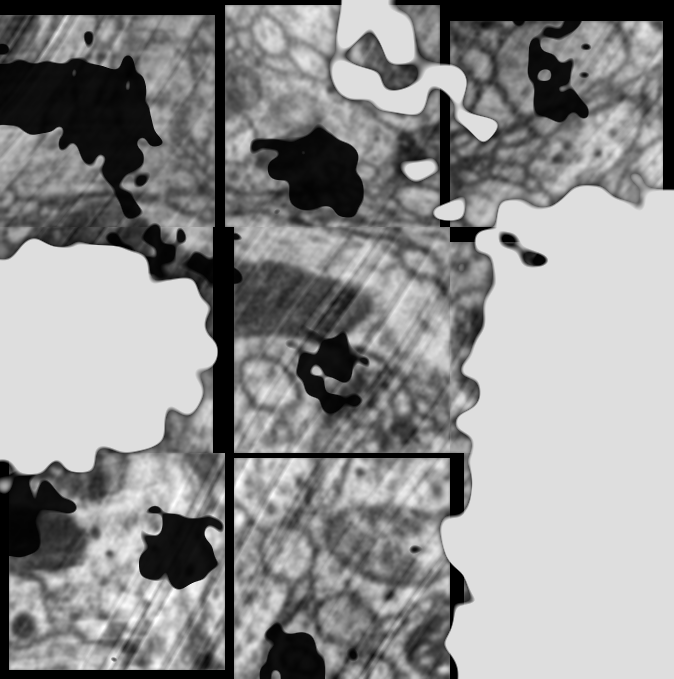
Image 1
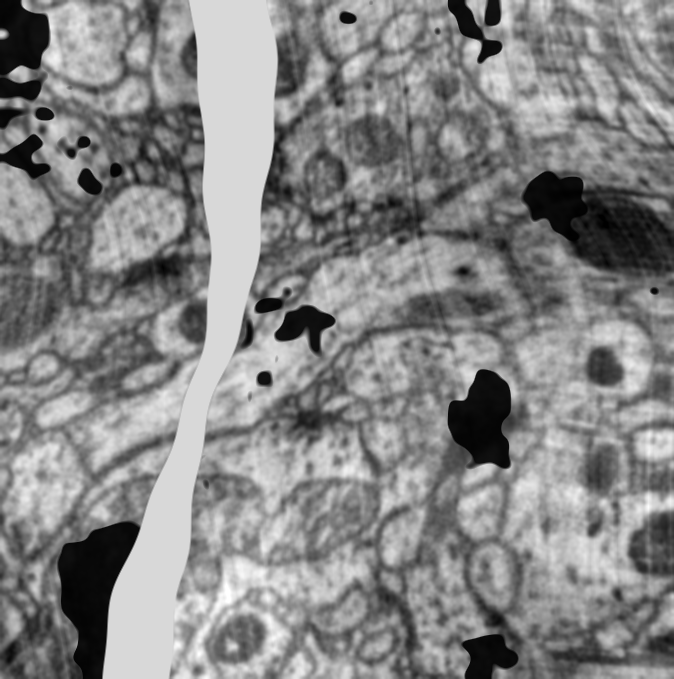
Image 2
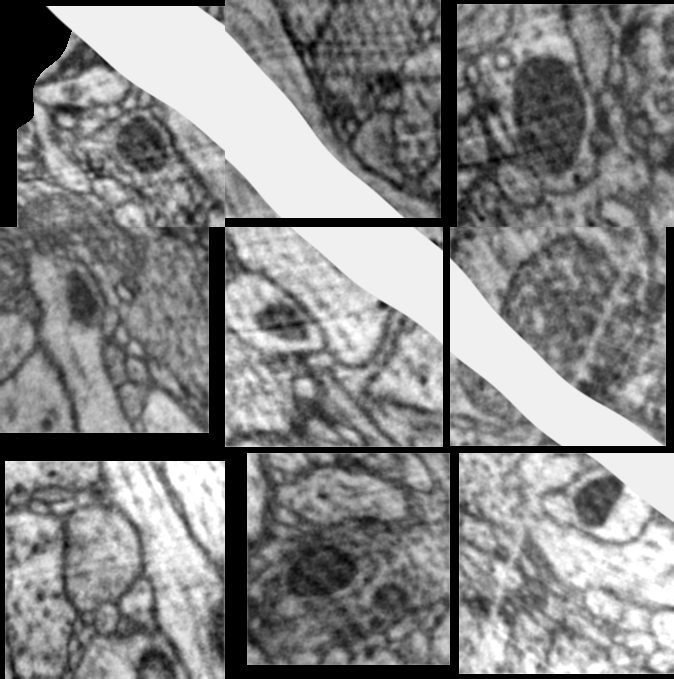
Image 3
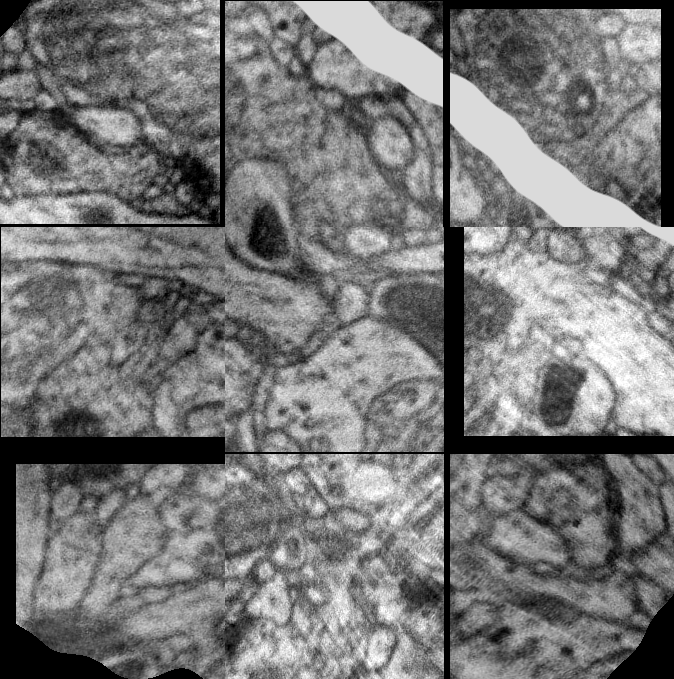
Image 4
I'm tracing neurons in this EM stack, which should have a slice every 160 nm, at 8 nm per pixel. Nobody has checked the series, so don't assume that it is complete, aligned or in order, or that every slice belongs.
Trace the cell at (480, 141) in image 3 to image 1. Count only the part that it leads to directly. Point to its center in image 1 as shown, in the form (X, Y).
(340, 619)

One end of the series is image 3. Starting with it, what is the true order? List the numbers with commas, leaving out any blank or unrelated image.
3, 4, 1, 2

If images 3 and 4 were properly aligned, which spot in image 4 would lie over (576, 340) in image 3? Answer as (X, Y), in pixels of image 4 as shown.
(435, 426)

